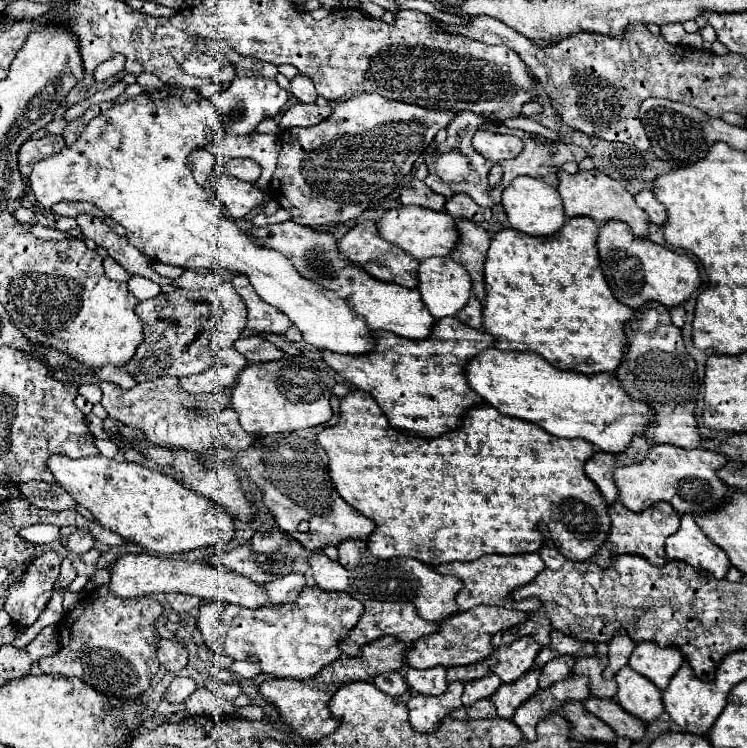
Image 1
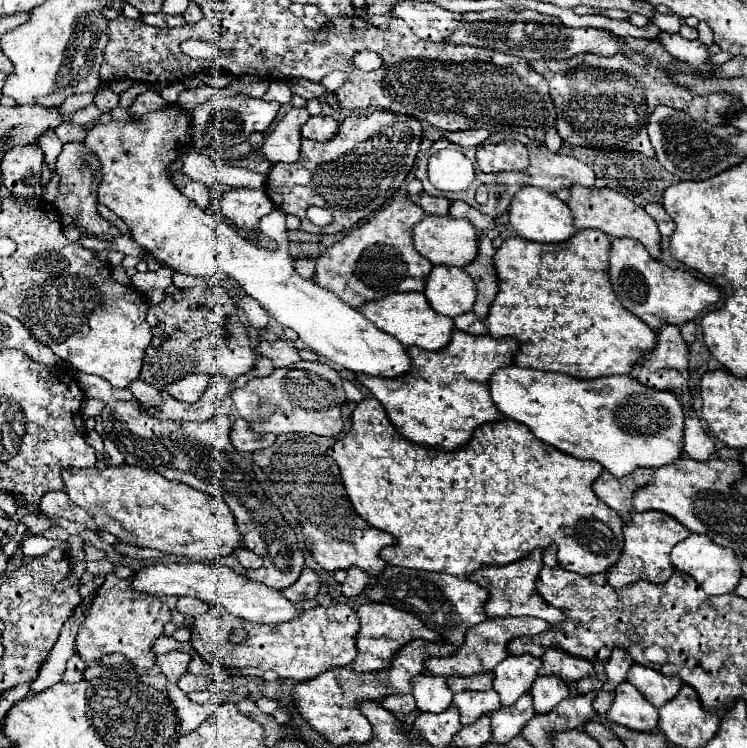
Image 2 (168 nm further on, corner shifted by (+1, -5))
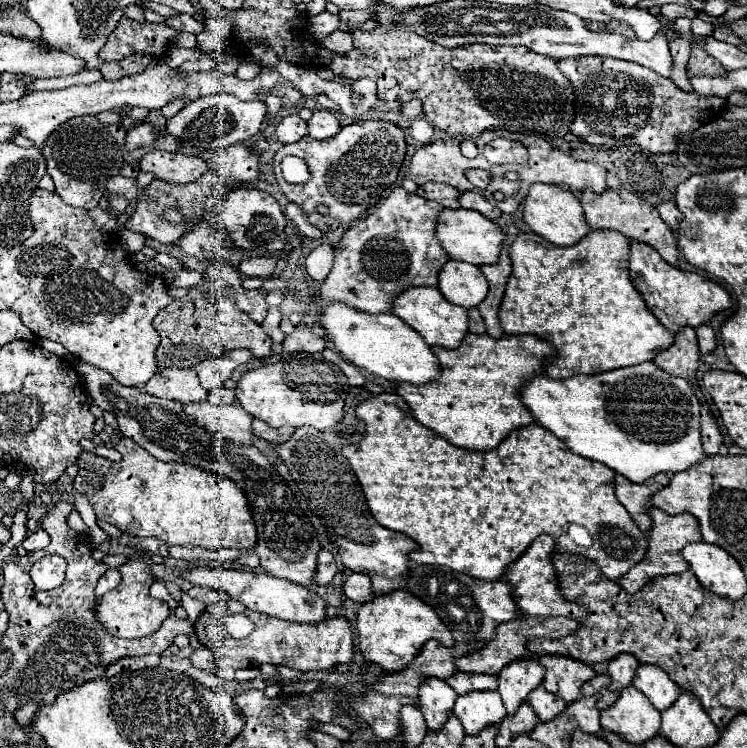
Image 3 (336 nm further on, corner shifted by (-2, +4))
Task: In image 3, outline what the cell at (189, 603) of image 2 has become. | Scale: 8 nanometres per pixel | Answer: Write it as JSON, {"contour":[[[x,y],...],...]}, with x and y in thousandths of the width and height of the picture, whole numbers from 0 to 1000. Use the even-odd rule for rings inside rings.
{"contour":[[[258,783],[253,789],[253,797],[256,799],[264,799],[269,805],[274,805],[277,810],[288,807],[288,805],[296,805],[296,802],[304,802],[307,794],[299,791],[299,789],[288,789],[288,786],[272,786],[272,783]]]}

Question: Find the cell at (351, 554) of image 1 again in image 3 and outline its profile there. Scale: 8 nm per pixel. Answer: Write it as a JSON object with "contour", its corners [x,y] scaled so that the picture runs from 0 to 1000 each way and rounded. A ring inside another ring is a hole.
{"contour":[[[470,767],[462,778],[462,797],[473,805],[481,805],[481,807],[489,807],[494,805],[499,797],[499,789],[497,789],[497,773],[491,767]]]}

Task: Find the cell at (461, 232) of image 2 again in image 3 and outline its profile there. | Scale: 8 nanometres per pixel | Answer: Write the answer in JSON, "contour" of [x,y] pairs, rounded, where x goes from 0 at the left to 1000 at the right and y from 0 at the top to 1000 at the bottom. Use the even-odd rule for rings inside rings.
{"contour":[[[596,278],[585,297],[585,318],[606,348],[620,348],[628,353],[647,356],[647,353],[660,353],[668,348],[676,313],[660,294],[649,291],[641,283],[622,281],[622,278],[612,278],[612,281]]]}

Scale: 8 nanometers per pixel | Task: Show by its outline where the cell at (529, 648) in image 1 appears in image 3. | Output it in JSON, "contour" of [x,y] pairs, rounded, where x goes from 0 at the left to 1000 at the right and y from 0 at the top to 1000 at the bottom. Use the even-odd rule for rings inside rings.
{"contour":[[[689,882],[668,898],[668,928],[679,947],[679,957],[705,936],[708,925],[727,912],[727,890],[719,882]]]}

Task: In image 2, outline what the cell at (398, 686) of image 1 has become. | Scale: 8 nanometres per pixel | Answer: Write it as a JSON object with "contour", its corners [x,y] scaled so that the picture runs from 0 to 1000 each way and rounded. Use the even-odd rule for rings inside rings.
{"contour":[[[546,926],[546,929],[519,929],[519,932],[511,934],[511,945],[525,951],[525,953],[546,956],[549,951],[557,948],[557,934],[552,934],[552,926]]]}

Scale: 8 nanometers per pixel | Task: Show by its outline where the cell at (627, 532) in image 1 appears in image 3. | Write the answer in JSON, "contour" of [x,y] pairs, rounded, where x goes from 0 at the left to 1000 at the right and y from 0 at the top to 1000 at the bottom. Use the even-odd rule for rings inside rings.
{"contour":[[[871,679],[871,693],[874,693],[874,709],[871,709],[871,717],[869,717],[869,738],[866,738],[866,746],[855,754],[850,754],[831,775],[831,786],[845,791],[845,794],[853,794],[861,783],[866,783],[869,778],[874,778],[877,773],[882,770],[896,770],[896,767],[914,767],[920,762],[920,751],[912,741],[912,735],[925,727],[925,725],[938,725],[938,714],[936,714],[936,698],[914,684],[914,687],[906,687],[906,690],[896,690],[890,687],[888,682],[882,679]]]}

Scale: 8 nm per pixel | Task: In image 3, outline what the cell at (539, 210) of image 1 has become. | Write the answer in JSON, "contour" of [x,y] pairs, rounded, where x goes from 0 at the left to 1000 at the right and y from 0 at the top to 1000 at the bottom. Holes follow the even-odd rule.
{"contour":[[[714,246],[708,254],[708,262],[700,273],[700,291],[716,313],[727,316],[730,321],[740,324],[743,329],[767,329],[770,324],[775,324],[778,318],[783,318],[791,310],[788,299],[783,297],[783,286],[780,286],[775,265],[764,254],[756,254],[748,249]]]}

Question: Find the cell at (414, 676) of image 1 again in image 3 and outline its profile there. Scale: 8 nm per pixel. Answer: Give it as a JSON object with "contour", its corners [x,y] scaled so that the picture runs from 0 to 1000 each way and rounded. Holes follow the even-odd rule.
{"contour":[[[572,906],[561,920],[561,936],[564,936],[564,952],[572,965],[572,976],[588,979],[606,952],[612,928],[596,909]]]}

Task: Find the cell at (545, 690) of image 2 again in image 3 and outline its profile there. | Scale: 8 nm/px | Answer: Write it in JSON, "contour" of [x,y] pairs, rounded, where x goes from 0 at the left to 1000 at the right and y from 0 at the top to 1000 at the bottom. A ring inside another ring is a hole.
{"contour":[[[727,917],[716,920],[708,928],[708,936],[705,939],[708,939],[708,944],[714,944],[714,949],[716,949],[716,955],[719,955],[719,960],[724,965],[743,963],[743,957],[748,957],[756,949],[756,944],[759,944],[748,930],[732,925]]]}

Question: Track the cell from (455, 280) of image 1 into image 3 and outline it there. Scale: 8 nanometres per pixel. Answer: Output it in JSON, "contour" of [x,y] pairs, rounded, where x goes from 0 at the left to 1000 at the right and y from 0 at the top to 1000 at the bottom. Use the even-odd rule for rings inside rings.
{"contour":[[[601,348],[593,356],[585,385],[604,406],[620,412],[641,409],[641,404],[647,404],[655,388],[644,358],[614,348]]]}

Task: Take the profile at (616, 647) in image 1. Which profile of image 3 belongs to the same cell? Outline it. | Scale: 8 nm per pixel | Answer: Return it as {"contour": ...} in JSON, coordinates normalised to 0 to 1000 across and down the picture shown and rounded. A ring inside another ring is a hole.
{"contour":[[[829,874],[826,880],[821,880],[815,885],[815,904],[821,909],[818,922],[826,922],[829,925],[831,920],[842,917],[853,893],[855,893],[855,885],[845,874]]]}

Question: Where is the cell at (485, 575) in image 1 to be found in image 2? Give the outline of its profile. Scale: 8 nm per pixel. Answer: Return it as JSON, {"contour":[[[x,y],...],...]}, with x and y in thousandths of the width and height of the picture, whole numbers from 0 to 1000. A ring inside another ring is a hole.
{"contour":[[[715,734],[707,745],[696,747],[696,750],[688,750],[688,753],[680,753],[680,755],[648,755],[643,758],[640,763],[635,763],[627,774],[637,777],[643,785],[653,787],[653,803],[648,809],[648,820],[653,825],[688,825],[688,822],[707,822],[707,825],[720,825],[720,828],[728,828],[734,833],[747,833],[747,830],[755,830],[758,822],[734,809],[720,793],[718,793],[718,771],[720,771],[720,763],[726,761],[726,734]]]}

